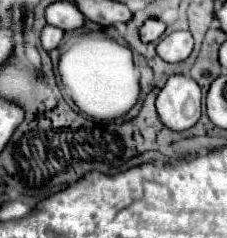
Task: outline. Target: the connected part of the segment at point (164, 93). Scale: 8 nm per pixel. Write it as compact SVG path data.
M173 73L157 95L157 113L173 131L193 127L201 115L201 87L197 81L183 73Z

